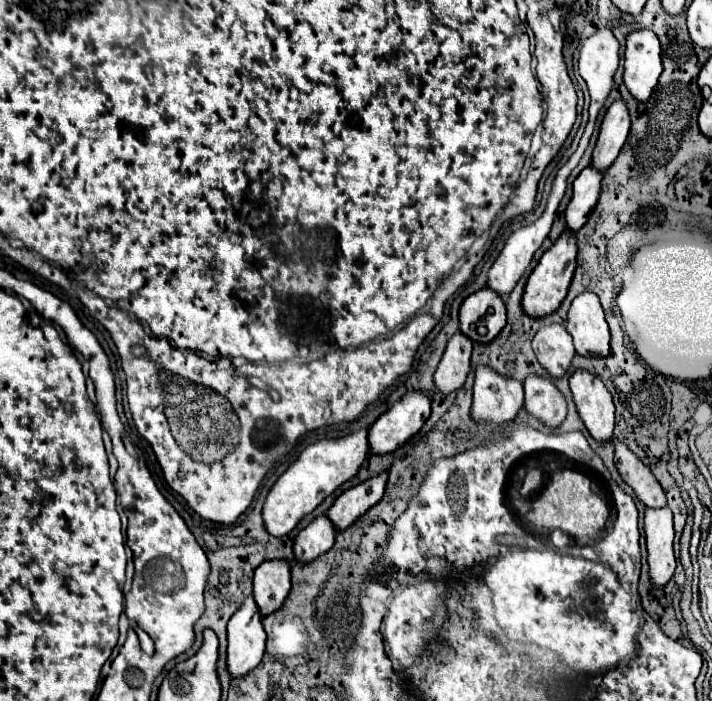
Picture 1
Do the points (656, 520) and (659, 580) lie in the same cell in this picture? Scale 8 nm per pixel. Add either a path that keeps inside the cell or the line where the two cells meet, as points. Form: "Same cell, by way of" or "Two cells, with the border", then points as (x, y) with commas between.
Same cell, by way of (655, 550)

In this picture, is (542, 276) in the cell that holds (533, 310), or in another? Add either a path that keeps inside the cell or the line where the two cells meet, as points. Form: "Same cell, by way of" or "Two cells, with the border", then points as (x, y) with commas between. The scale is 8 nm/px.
Same cell, by way of (539, 299)

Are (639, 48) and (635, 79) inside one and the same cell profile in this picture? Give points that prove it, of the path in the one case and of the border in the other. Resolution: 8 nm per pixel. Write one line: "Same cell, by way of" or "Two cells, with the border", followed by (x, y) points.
Same cell, by way of (641, 64)

